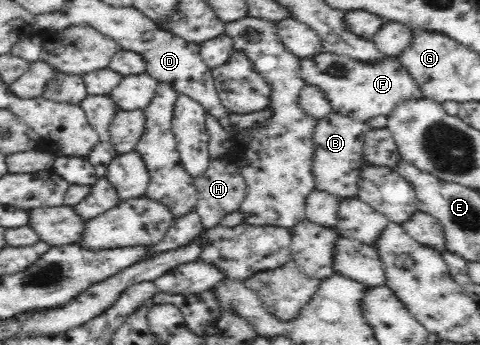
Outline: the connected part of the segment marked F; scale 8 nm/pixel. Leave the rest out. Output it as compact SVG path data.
M322 51L314 56L300 58L298 76L304 80L304 85L316 86L322 90L332 112L360 122L379 115L390 115L400 101L422 98L418 82L396 58L369 64Z

